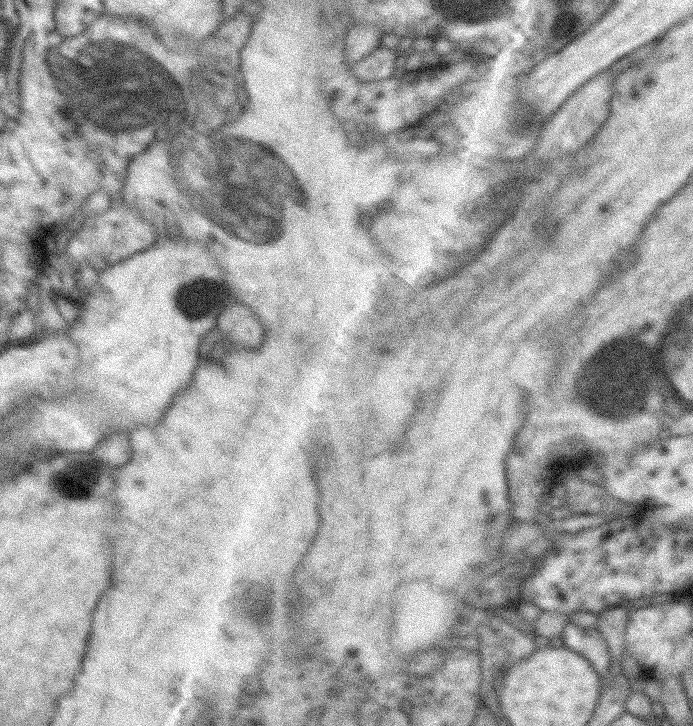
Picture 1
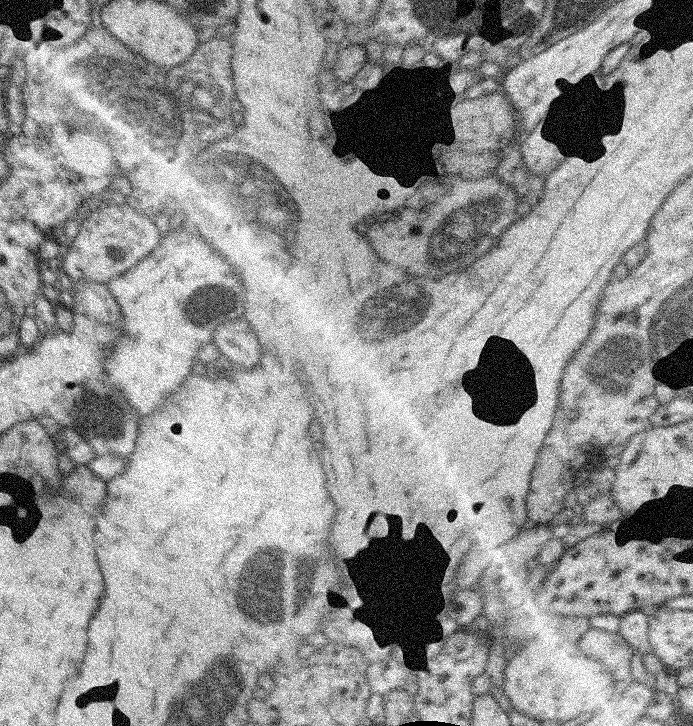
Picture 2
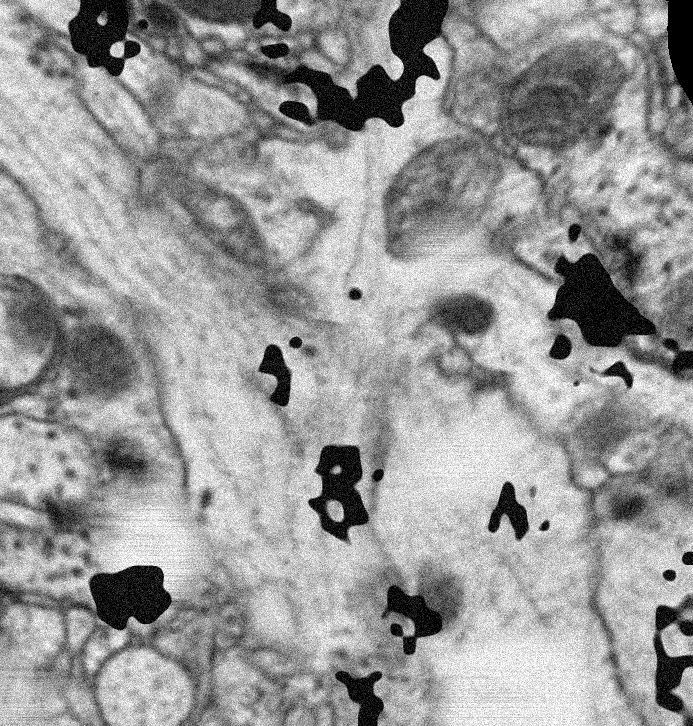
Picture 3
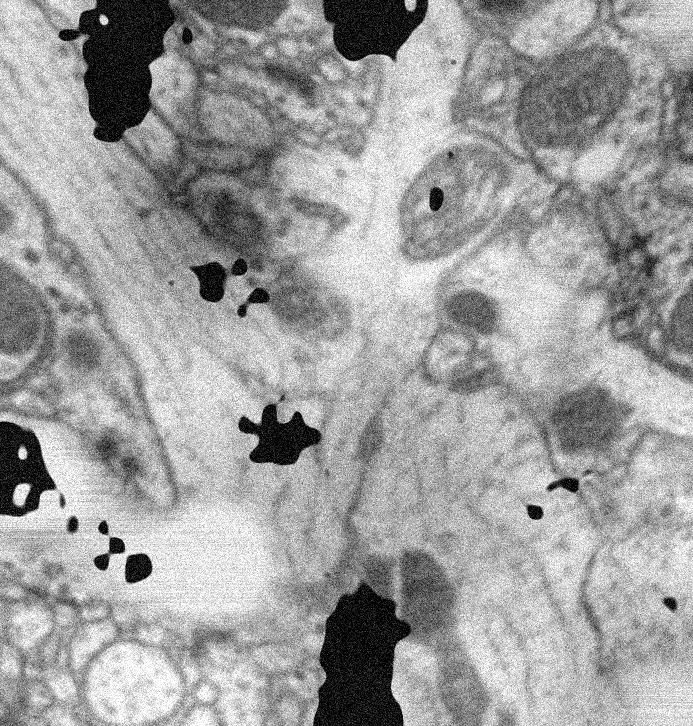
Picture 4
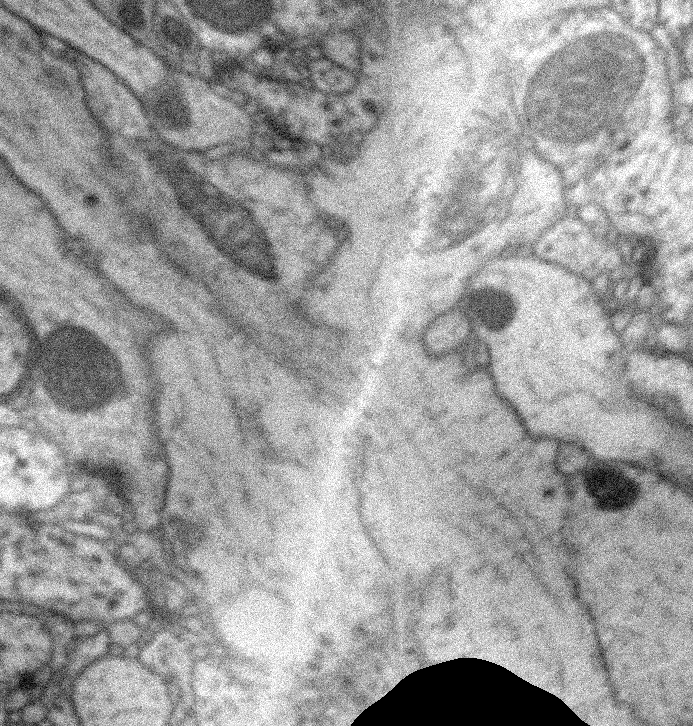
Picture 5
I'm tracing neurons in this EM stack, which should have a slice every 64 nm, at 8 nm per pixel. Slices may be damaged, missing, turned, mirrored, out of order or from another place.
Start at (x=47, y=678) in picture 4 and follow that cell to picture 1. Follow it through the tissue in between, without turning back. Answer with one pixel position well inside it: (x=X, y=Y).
(x=611, y=705)

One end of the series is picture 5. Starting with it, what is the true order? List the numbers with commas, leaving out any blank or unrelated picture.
5, 1, 3, 2, 4

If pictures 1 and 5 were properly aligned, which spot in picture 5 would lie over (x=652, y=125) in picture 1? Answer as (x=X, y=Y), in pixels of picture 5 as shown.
(x=44, y=115)

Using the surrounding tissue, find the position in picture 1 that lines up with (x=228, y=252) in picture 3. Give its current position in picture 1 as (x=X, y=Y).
(x=455, y=273)

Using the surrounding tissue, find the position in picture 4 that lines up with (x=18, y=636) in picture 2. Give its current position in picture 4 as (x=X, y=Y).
(x=667, y=645)

